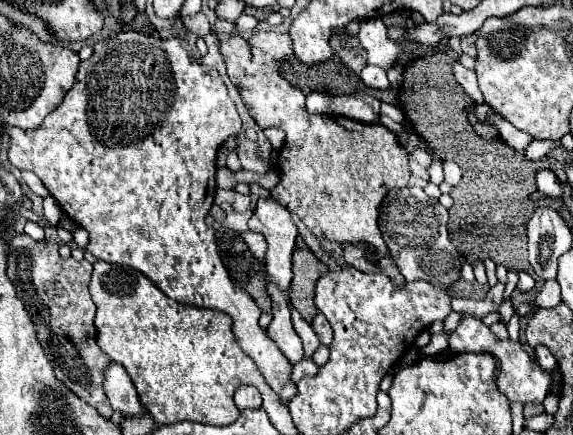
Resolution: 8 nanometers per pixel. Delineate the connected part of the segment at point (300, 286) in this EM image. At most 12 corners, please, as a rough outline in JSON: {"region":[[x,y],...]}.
{"region":[[306,243],[292,253],[290,301],[310,323],[314,283],[328,265]]}

